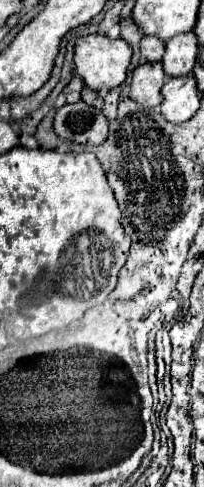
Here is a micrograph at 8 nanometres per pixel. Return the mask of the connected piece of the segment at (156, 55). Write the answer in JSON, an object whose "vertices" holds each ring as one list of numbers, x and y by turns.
{"vertices":[[143,36,143,40,141,40,141,56,147,62,159,62,161,56,163,56,163,46,165,46,165,42,159,42,159,38]]}

